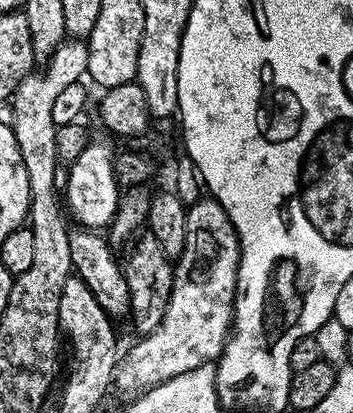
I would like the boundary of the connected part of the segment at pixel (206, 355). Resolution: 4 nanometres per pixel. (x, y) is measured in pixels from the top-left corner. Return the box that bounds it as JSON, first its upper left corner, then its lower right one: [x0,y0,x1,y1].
[117,197,239,393]

